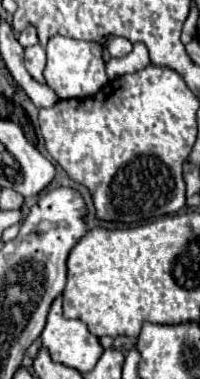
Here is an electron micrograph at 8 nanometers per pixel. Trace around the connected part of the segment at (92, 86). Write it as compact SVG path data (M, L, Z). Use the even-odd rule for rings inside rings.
M52 36L46 44L48 62L44 68L44 78L48 80L50 88L60 98L84 98L94 96L100 88L108 84L108 76L104 72L104 58L102 58L102 44L100 42L78 42L66 36Z

